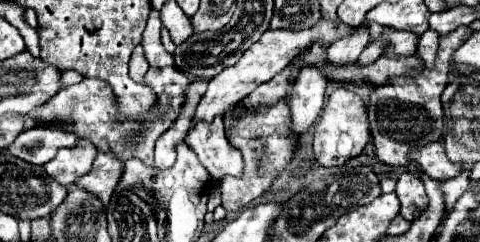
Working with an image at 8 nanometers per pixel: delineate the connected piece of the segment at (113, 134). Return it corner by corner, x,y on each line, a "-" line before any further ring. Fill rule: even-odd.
163,67
163,69
149,69
145,73
143,83
149,85
157,97
155,109
149,109
147,115
139,117
139,121
119,121
119,115
115,113
115,95
111,93
111,87
105,81
99,79
83,79
77,85
61,89
55,97
51,97
45,105
37,107
33,111
35,117
51,123
55,117
59,117
63,123
61,127
73,129
77,137
89,139
95,143
95,147
103,153
115,153
119,159
131,159
137,157
145,165
153,163
153,147
155,141
165,133
173,123
175,117
179,117
179,109
183,105
183,97
187,95
187,85
191,85
191,77
187,77
183,71
177,71
175,67

